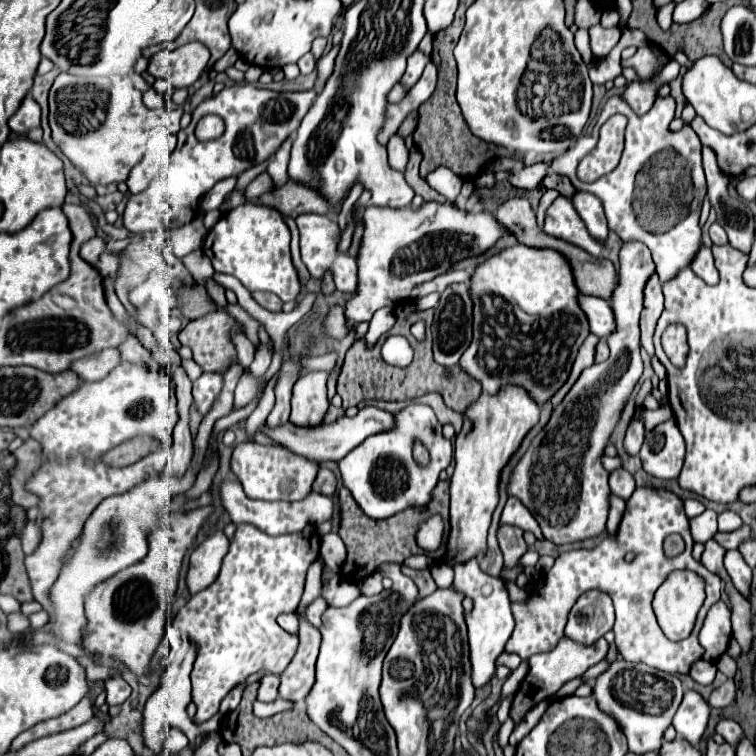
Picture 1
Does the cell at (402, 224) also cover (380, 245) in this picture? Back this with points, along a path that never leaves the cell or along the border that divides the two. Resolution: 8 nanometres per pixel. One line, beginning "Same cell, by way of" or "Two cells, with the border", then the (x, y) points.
Same cell, by way of (391, 235)

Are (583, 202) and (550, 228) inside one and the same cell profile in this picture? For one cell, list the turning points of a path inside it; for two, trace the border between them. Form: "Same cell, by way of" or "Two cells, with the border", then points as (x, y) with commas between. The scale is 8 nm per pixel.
Two cells, with the border (570, 199), (576, 212), (584, 221), (586, 228), (588, 228), (589, 233), (594, 238), (605, 241)

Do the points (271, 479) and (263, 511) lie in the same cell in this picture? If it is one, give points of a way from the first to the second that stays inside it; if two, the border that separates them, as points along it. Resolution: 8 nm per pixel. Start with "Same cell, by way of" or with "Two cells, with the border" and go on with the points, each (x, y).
Two cells, with the border (237, 480), (240, 481), (246, 496), (252, 500), (295, 502), (304, 500), (313, 491)

